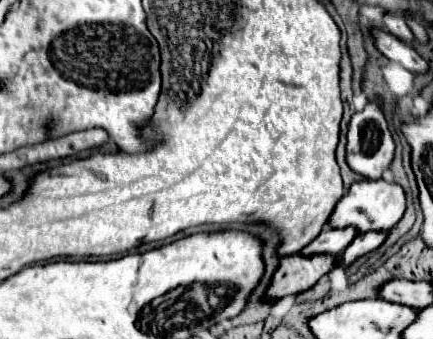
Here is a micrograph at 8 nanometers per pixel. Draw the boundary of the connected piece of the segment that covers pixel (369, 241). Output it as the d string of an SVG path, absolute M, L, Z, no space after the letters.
M371 231L371 233L357 235L355 241L351 241L349 249L345 249L345 251L339 255L341 261L337 261L337 267L349 267L357 257L361 257L361 255L365 255L365 253L377 249L377 247L385 241L385 237L387 237L387 233L373 233L373 231Z

